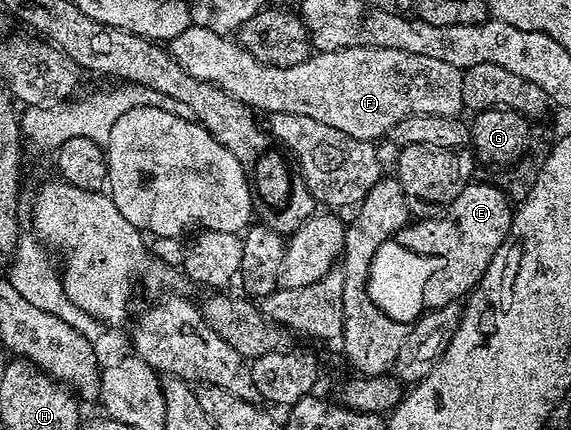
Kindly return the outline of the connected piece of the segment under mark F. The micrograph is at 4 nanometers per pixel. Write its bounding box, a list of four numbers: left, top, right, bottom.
[168,26,463,142]

